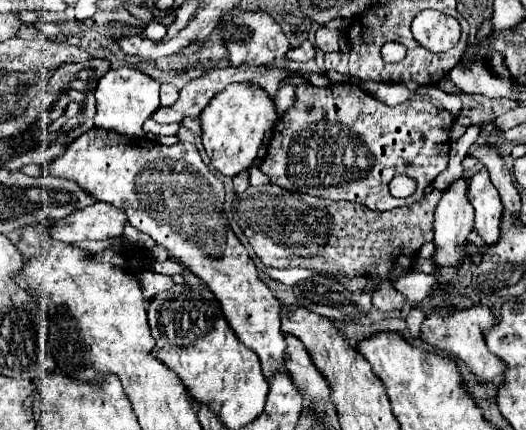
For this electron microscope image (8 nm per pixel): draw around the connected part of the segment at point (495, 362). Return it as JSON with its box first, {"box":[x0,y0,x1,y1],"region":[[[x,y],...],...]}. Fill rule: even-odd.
{"box":[421,307,505,383],"region":[[[471,307],[465,311],[453,311],[447,315],[439,315],[437,311],[433,311],[421,325],[421,339],[439,349],[439,351],[447,351],[445,355],[457,357],[461,359],[469,371],[479,379],[479,383],[489,383],[489,381],[503,381],[505,377],[505,363],[501,363],[501,359],[497,359],[485,345],[483,339],[483,331],[493,325],[497,319],[493,317],[491,309],[481,309],[481,307]]]}

